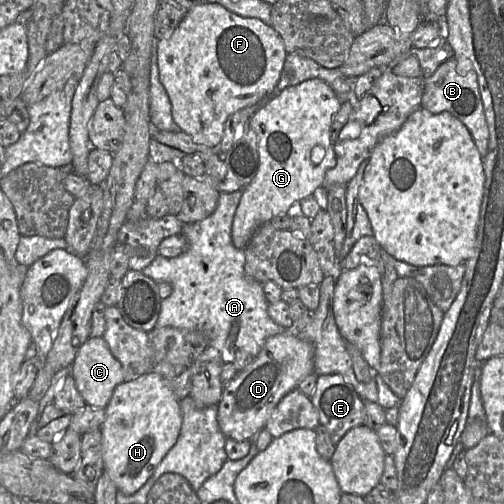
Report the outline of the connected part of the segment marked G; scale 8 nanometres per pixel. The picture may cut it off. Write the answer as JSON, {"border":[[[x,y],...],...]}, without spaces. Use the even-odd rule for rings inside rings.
{"border":[[[314,78],[289,86],[268,101],[250,119],[250,124],[258,137],[258,171],[253,180],[242,189],[242,197],[232,224],[232,242],[238,249],[244,249],[257,229],[272,218],[289,213],[293,205],[303,198],[313,195],[322,186],[326,172],[336,165],[334,143],[331,138],[333,117],[340,110],[335,91],[325,81]]]}

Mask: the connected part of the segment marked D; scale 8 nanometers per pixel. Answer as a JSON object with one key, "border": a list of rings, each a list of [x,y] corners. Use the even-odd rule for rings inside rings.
{"border":[[[293,330],[269,337],[254,361],[224,387],[217,404],[217,419],[221,431],[226,438],[250,440],[265,427],[280,400],[312,373],[314,350],[310,342]]]}

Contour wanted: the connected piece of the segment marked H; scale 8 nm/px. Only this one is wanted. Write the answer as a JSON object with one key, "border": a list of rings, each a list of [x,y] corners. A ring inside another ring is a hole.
{"border":[[[153,371],[119,384],[113,392],[105,413],[106,417],[101,425],[104,471],[109,474],[117,490],[126,495],[134,494],[150,478],[178,439],[182,425],[180,401],[166,380]]]}

